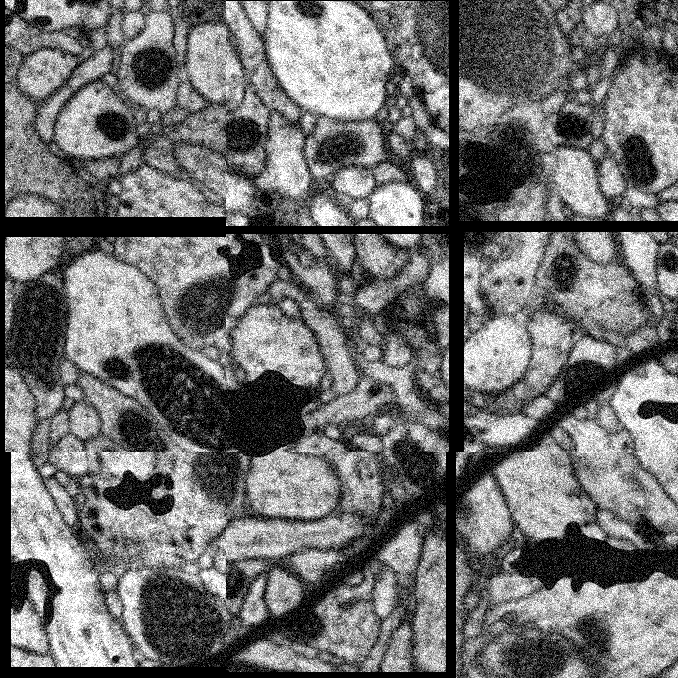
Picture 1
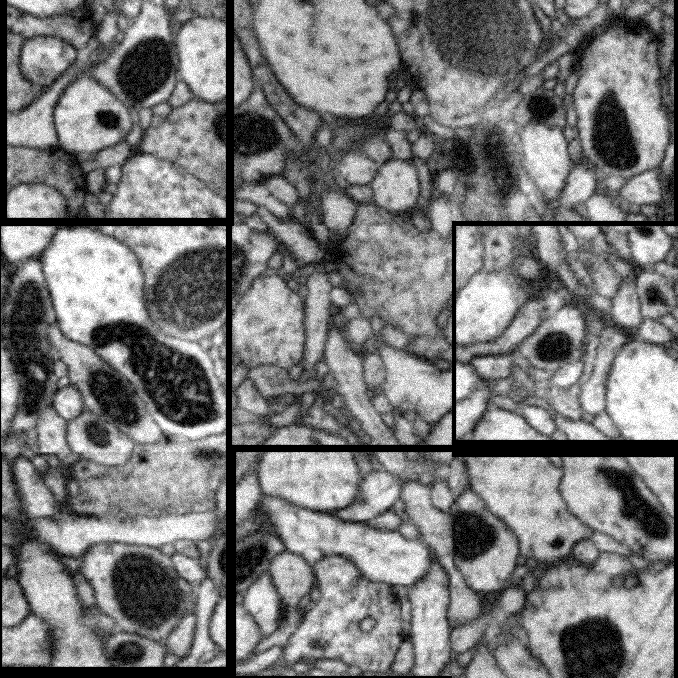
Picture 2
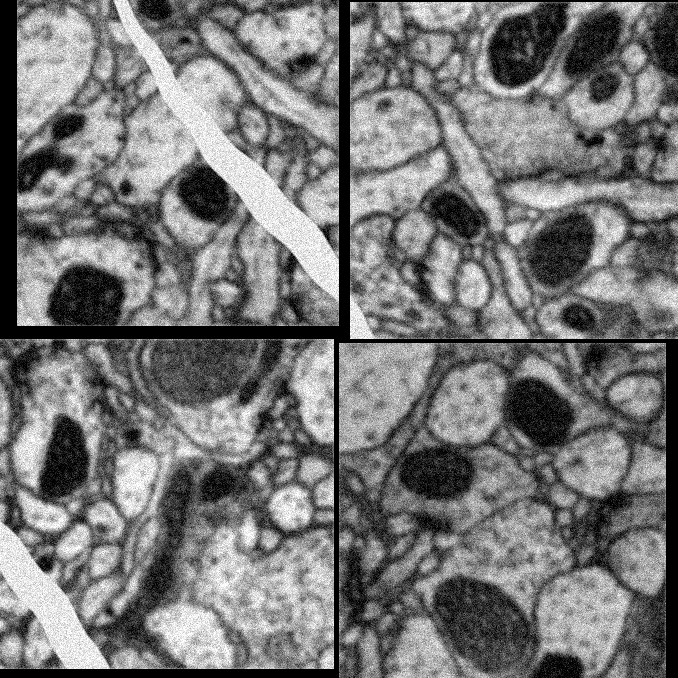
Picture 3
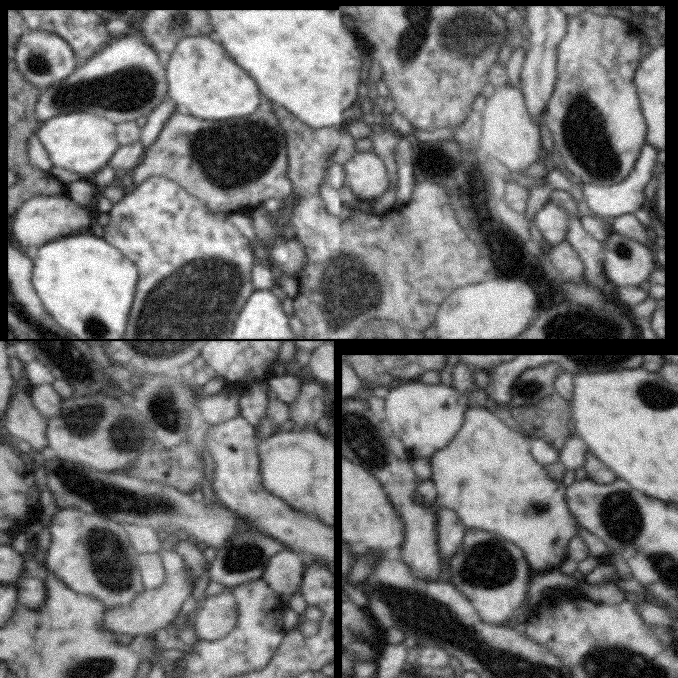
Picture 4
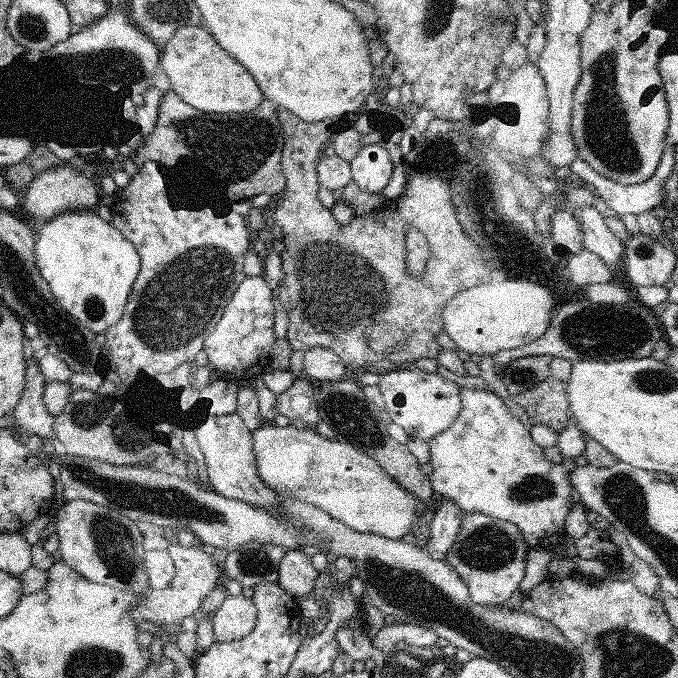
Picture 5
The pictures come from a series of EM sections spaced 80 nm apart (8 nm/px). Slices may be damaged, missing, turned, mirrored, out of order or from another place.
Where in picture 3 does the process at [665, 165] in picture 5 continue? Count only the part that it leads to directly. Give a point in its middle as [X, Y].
[47, 518]

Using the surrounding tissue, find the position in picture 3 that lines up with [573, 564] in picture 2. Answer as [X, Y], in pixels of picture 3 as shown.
[109, 213]

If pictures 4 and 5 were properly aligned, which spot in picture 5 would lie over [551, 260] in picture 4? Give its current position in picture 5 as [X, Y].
[568, 261]

